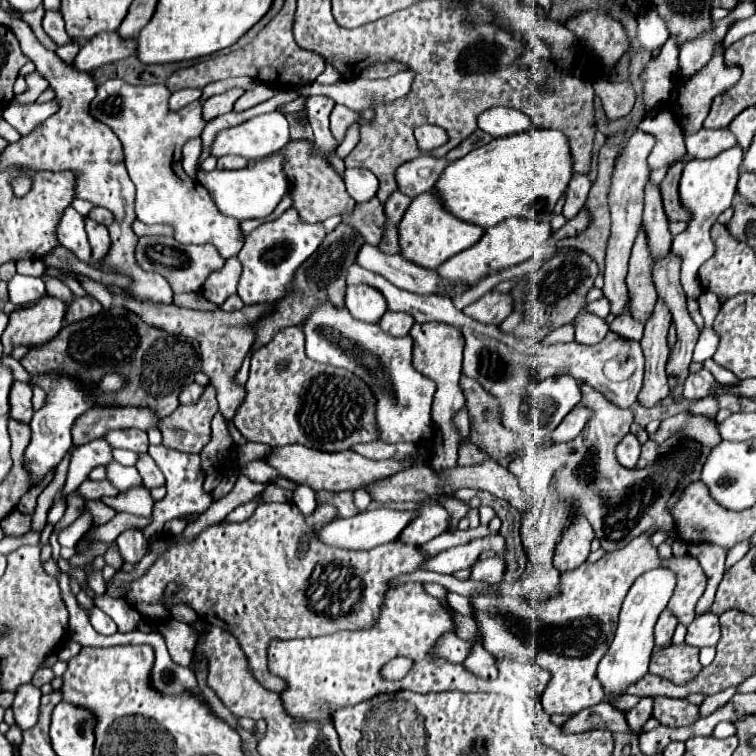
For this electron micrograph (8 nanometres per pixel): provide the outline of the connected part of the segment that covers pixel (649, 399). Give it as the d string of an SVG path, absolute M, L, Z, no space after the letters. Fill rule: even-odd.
M662 301L656 303L652 317L644 325L644 337L640 339L644 357L646 357L646 371L644 371L644 387L640 391L638 401L646 407L658 405L668 393L666 381L666 359L668 359L668 345L666 335L672 323L672 315Z

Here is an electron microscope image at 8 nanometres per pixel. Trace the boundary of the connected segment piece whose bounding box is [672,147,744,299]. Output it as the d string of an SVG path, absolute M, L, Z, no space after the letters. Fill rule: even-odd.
M732 147L712 159L706 159L706 161L692 159L684 165L678 193L680 193L682 207L690 213L690 221L688 221L688 227L680 235L674 237L672 253L680 257L680 282L687 297L697 299L702 292L698 269L714 253L714 243L710 239L710 227L716 223L718 215L732 205L736 183L740 177L742 155L744 151L740 147Z

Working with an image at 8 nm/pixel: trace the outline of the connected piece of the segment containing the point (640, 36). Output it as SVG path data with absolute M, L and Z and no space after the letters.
M646 7L640 17L638 17L638 31L636 31L636 39L640 43L640 49L654 53L656 49L660 49L666 39L668 39L668 31L664 21L656 15L654 9Z

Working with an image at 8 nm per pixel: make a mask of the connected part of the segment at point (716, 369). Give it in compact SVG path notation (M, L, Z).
M706 359L702 365L704 365L704 369L708 369L716 377L716 381L720 381L720 383L736 383L736 377L732 375L732 371L716 365L712 359Z

